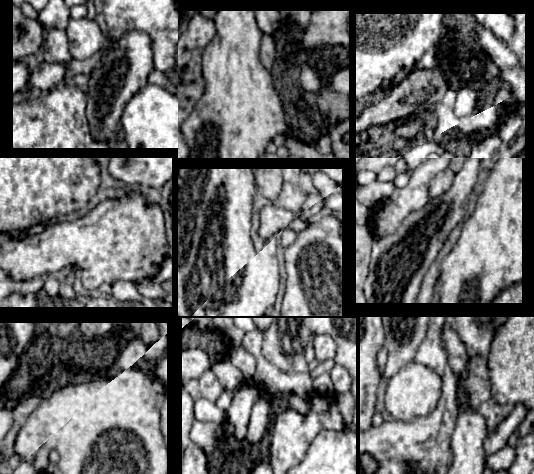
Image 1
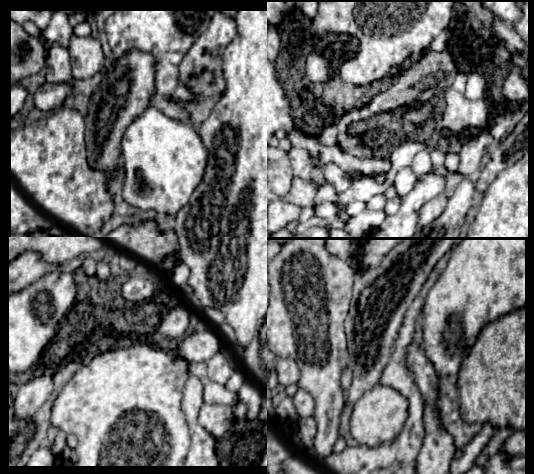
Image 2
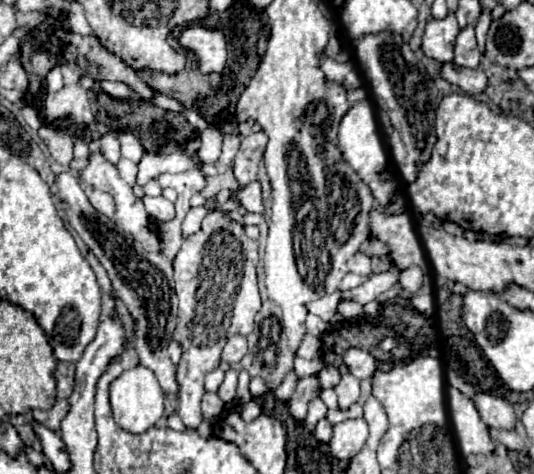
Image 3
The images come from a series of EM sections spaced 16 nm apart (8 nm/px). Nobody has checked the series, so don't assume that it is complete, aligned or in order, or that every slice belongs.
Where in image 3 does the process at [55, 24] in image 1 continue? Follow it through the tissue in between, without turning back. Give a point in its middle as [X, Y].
[468, 10]

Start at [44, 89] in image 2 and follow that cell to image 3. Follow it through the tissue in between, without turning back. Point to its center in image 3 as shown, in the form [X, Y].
[473, 81]

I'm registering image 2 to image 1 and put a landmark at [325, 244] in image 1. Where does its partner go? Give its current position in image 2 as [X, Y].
[310, 256]

